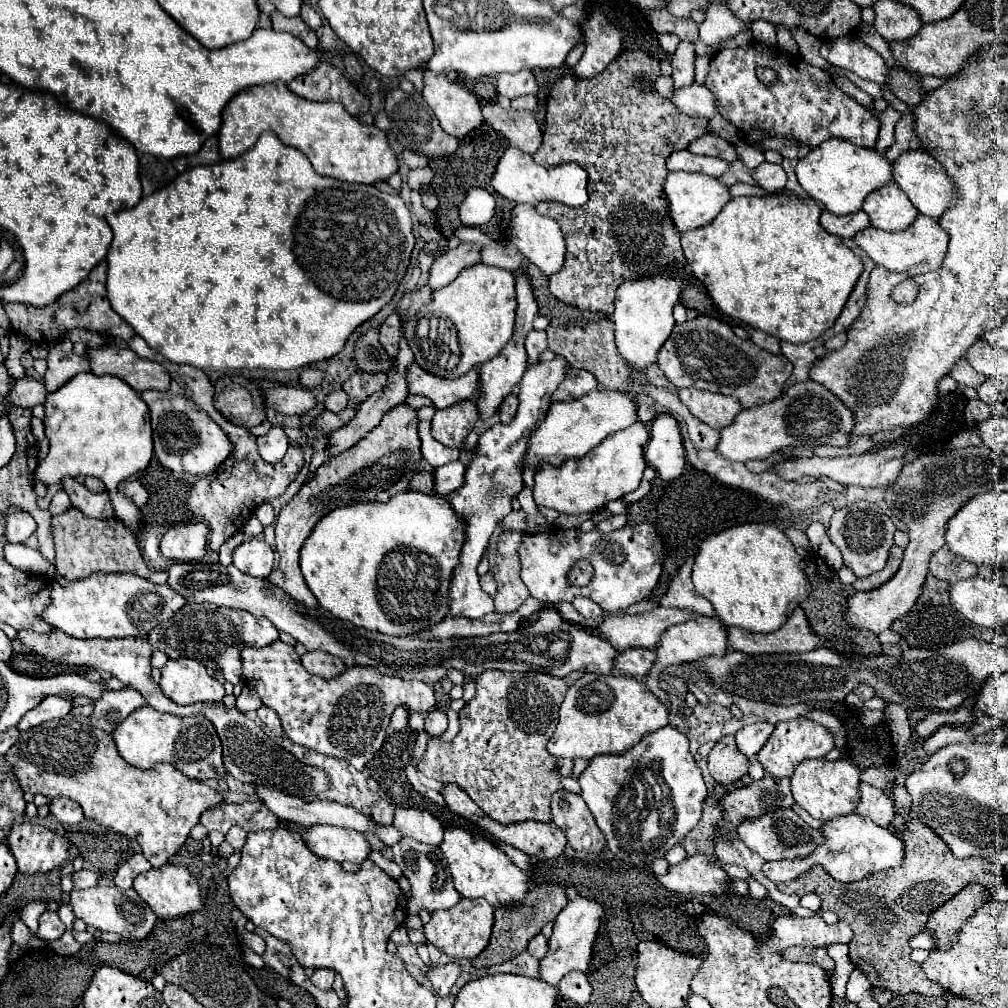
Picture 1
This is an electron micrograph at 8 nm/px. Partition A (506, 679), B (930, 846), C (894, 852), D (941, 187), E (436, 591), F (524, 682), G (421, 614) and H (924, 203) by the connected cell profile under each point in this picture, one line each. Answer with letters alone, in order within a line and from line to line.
A F
B
C
D H
E G

